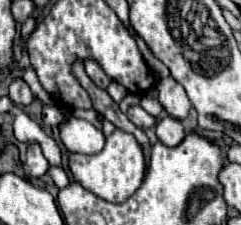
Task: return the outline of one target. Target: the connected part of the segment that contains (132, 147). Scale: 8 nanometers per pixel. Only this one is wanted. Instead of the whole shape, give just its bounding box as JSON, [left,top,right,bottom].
[68,129,146,203]

